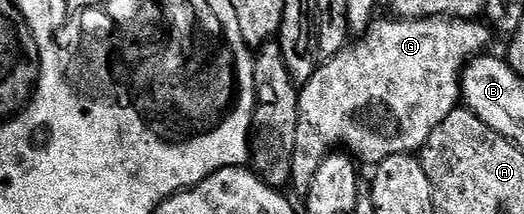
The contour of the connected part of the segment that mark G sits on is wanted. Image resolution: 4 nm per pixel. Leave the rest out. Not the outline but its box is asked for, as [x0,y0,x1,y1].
[291,17,493,191]

